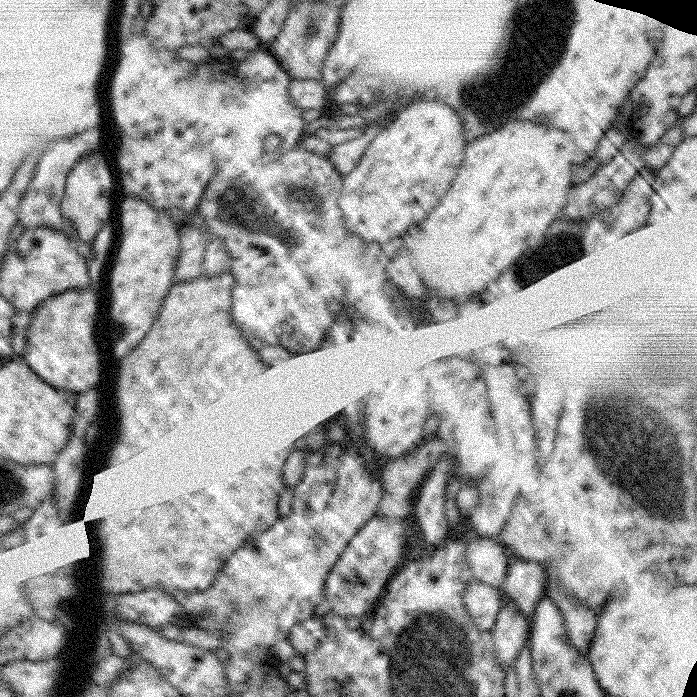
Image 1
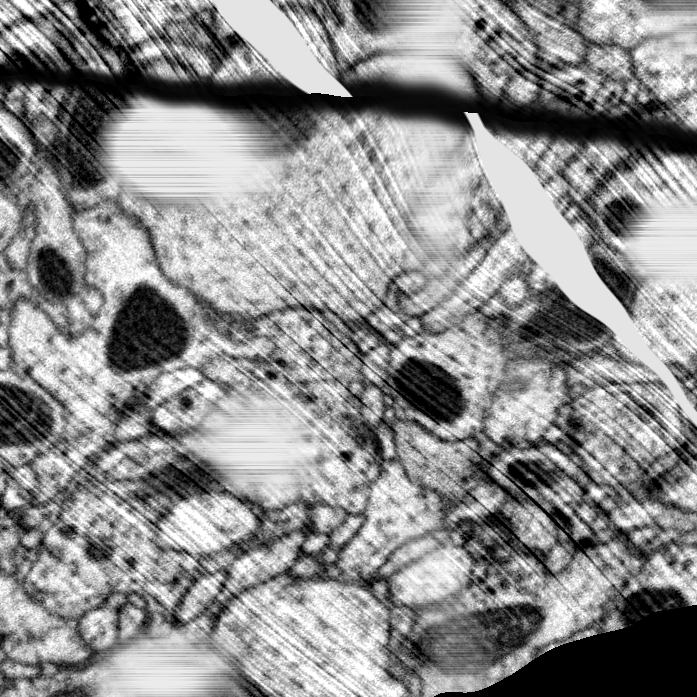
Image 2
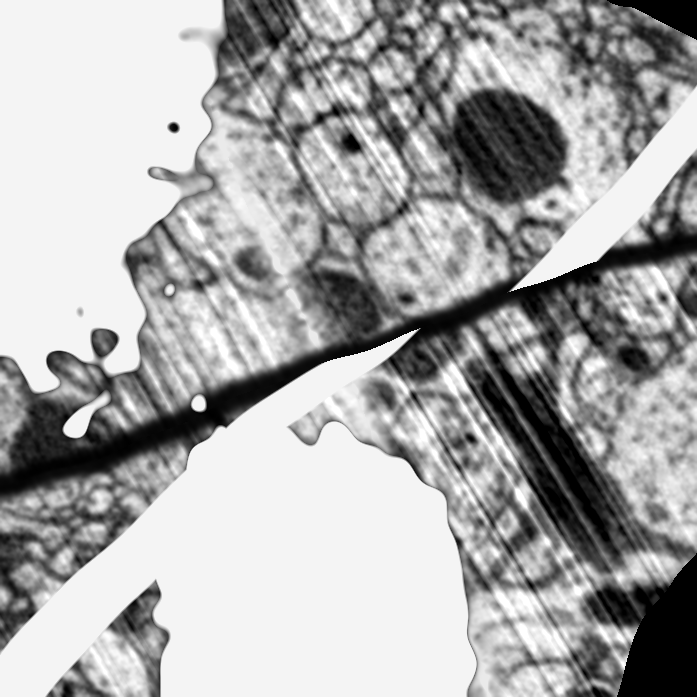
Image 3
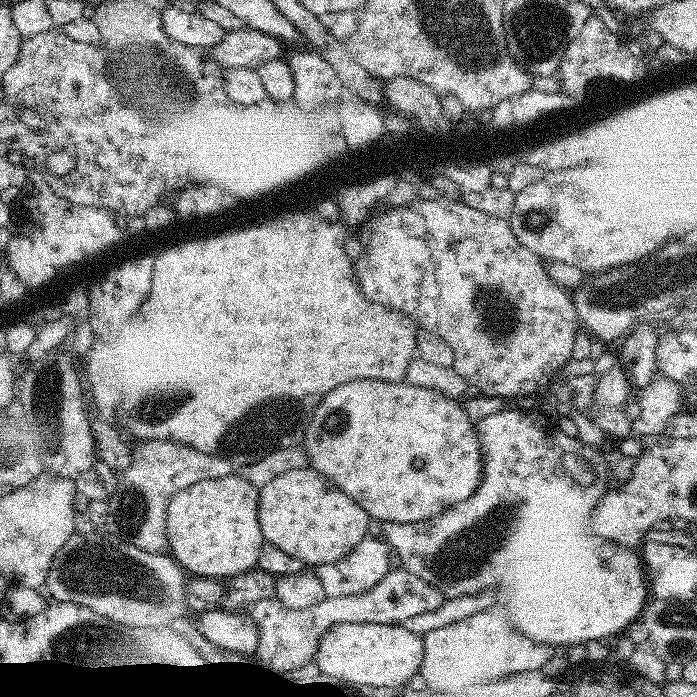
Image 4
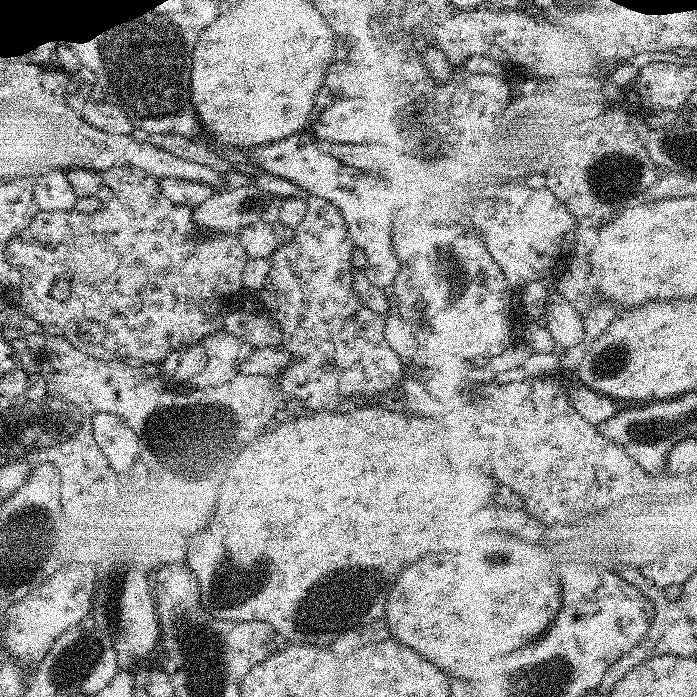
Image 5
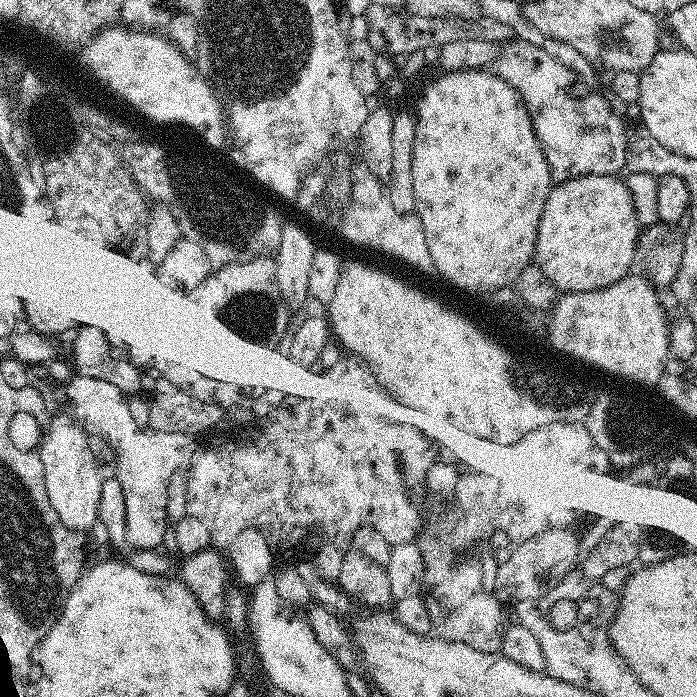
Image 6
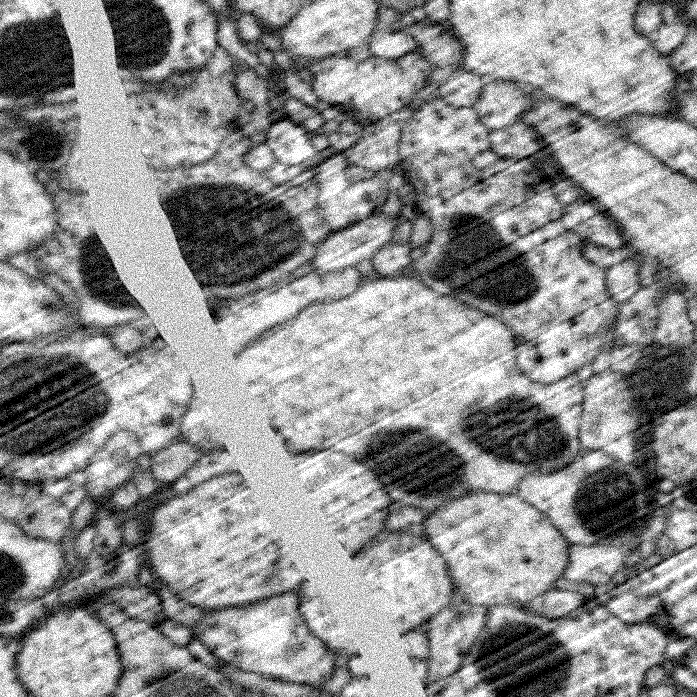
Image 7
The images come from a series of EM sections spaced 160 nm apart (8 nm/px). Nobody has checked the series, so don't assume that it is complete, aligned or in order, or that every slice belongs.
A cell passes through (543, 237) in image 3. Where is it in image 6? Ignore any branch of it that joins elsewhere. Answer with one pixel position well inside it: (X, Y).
(681, 340)

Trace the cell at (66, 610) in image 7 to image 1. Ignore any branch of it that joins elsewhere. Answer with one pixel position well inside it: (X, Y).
(81, 71)

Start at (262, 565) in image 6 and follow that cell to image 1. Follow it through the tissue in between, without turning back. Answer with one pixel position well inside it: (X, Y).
(481, 601)

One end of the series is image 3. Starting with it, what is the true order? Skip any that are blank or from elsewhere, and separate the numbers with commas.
3, 7, 6, 2, 5, 4, 1

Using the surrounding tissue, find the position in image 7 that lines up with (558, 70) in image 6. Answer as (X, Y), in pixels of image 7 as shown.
(205, 649)

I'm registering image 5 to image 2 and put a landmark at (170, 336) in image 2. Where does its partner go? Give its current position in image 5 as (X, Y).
(207, 432)

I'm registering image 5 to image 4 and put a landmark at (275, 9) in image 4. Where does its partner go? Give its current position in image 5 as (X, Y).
(292, 152)

